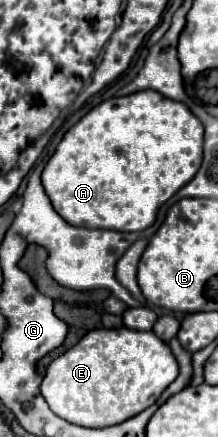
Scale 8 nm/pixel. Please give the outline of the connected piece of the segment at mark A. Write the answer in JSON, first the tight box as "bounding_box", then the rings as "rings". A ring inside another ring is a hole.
{"bounding_box":[42,91,202,231],"rings":[[[138,91],[126,97],[114,97],[90,113],[86,113],[74,127],[66,131],[42,171],[42,185],[54,209],[76,227],[114,229],[114,231],[142,231],[156,221],[158,209],[180,187],[184,187],[202,165],[202,121],[178,101],[162,97],[156,91]]]}

